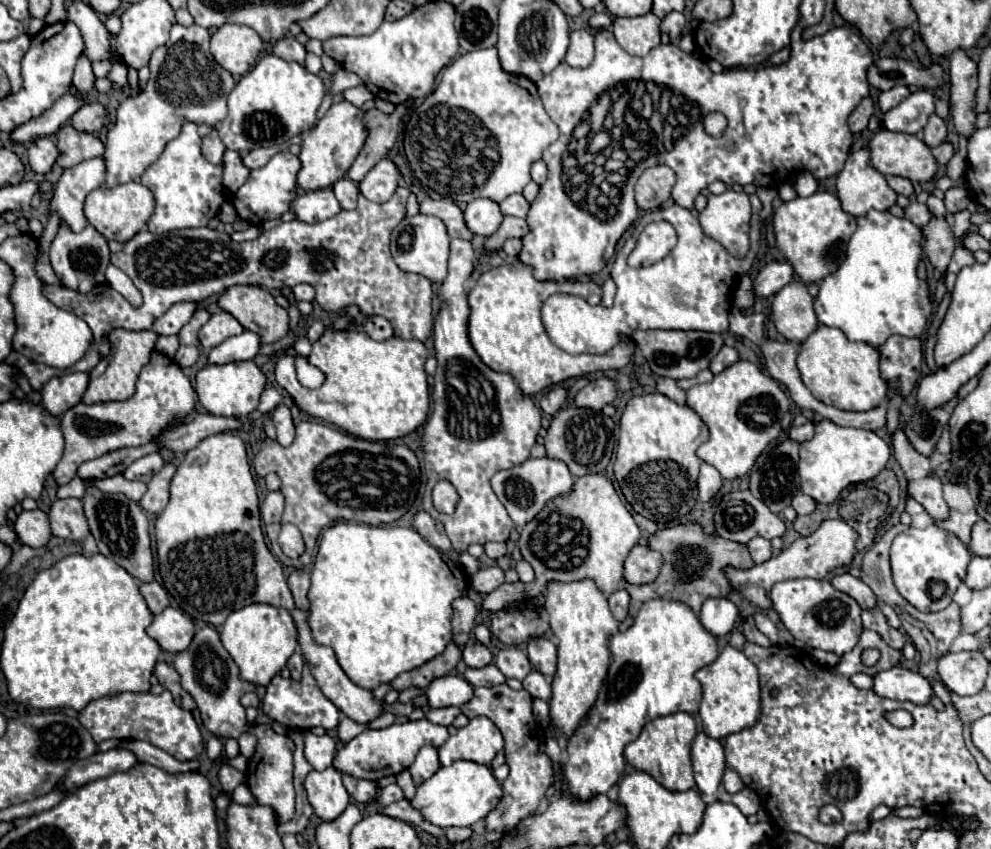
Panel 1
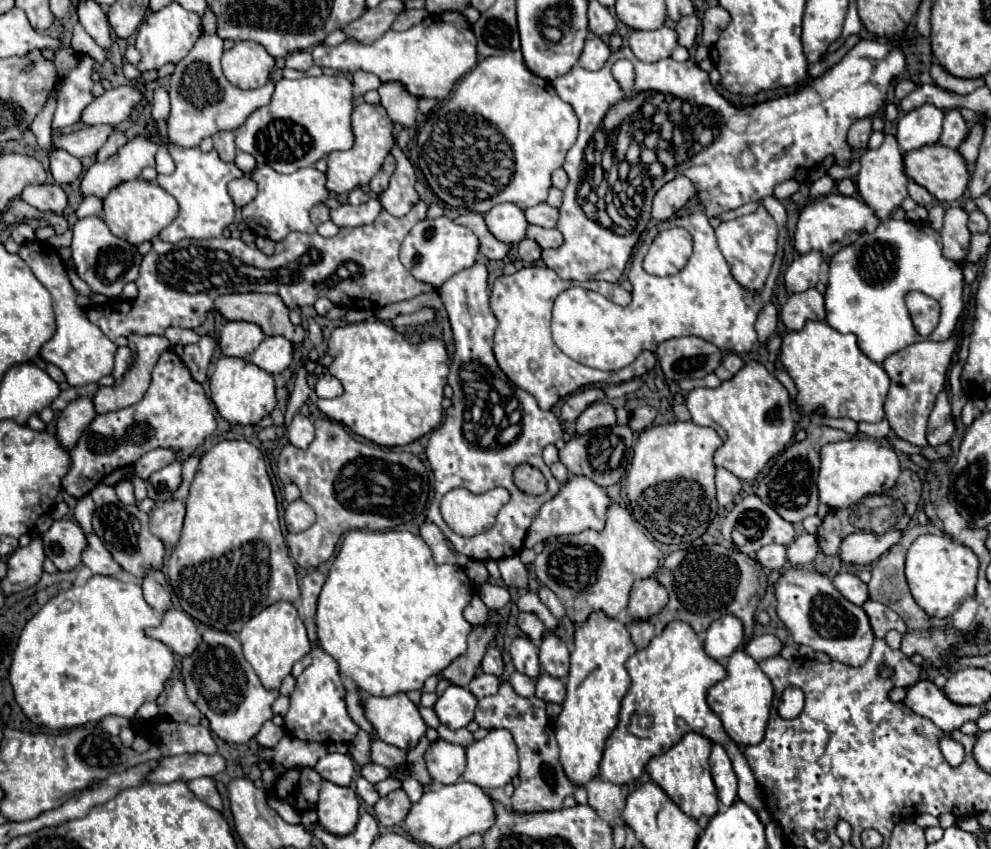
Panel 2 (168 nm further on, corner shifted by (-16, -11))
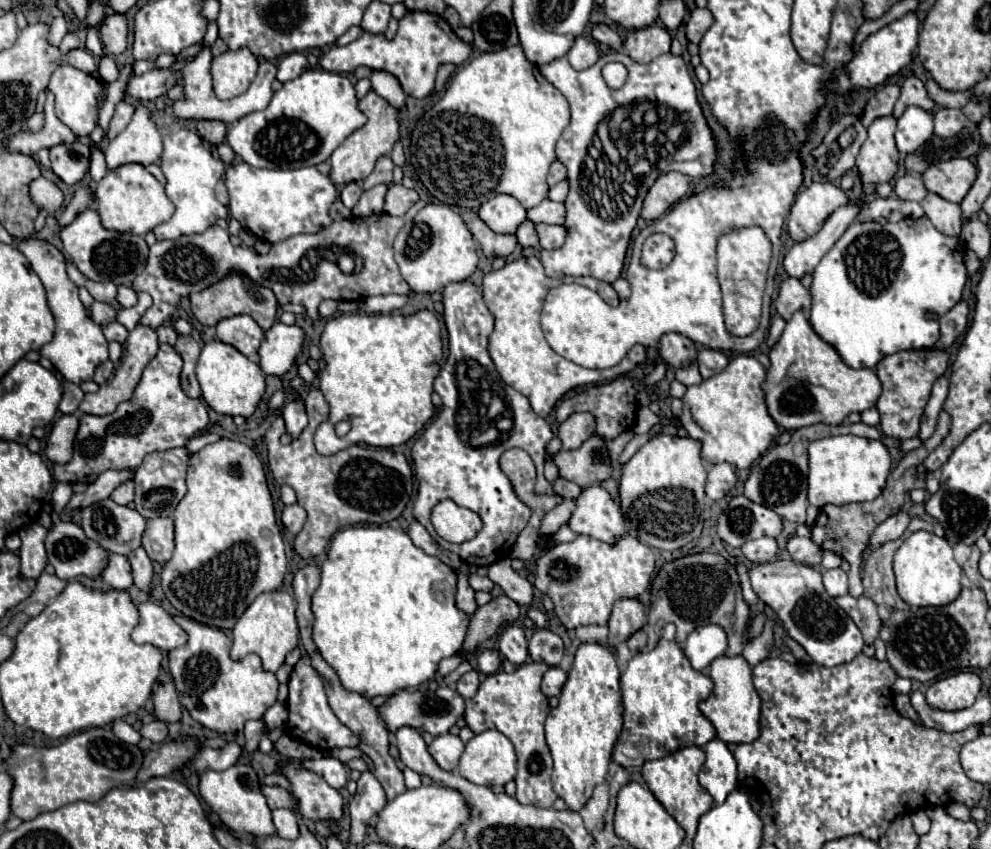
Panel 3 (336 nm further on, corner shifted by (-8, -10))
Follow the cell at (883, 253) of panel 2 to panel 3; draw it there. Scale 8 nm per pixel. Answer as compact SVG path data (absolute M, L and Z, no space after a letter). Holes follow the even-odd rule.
M928 217L902 219L898 223L852 223L834 247L822 257L812 273L812 311L810 323L814 331L836 347L840 357L852 367L874 367L884 355L902 349L934 347L940 339L938 321L924 319L926 311L938 315L948 313L962 297L968 279L958 237L940 235Z

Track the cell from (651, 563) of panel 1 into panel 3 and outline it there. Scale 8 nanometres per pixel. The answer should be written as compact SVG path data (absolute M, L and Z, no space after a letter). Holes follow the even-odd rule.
M624 597L614 603L612 615L608 619L610 645L616 645L618 641L626 641L628 635L642 629L648 621L648 609L644 603L636 597Z

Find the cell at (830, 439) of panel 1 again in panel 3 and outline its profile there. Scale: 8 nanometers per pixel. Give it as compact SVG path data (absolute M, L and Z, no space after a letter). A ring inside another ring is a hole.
M836 435L820 441L812 441L808 447L810 471L808 471L808 499L814 507L824 505L848 505L854 501L872 501L886 487L890 473L890 453L882 441L870 441L856 435Z

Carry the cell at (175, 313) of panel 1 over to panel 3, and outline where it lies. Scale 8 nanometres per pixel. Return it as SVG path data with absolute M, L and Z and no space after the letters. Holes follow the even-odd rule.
M160 325L160 327L156 329L156 333L158 333L160 343L174 345L174 343L176 343L176 339L178 339L178 333L176 333L176 329L174 329L172 325Z

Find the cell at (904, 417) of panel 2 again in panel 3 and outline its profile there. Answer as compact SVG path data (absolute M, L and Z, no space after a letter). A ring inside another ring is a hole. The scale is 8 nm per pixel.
M912 349L886 355L876 365L876 375L882 381L882 395L876 403L880 411L880 429L886 437L908 439L918 437L918 425L928 401L932 383L944 375L948 367L948 353L944 349Z

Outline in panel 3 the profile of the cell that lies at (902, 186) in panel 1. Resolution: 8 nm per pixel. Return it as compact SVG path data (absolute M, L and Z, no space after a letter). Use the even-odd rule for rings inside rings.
M906 173L906 175L902 175L896 181L894 191L896 191L896 195L900 199L904 199L904 201L918 201L918 203L928 195L928 191L924 189L922 179L920 179L918 173Z

